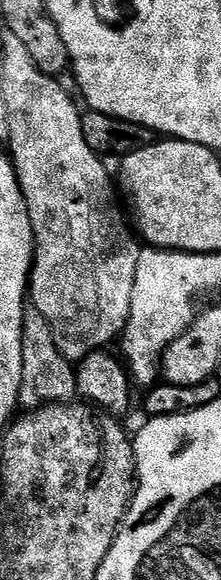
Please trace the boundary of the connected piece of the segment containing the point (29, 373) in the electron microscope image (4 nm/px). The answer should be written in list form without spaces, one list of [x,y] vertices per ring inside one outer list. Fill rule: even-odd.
[[[34,306],[24,309],[24,329],[22,330],[22,386],[19,407],[35,410],[51,404],[63,404],[77,395],[76,368],[67,360],[54,342],[54,334]]]

